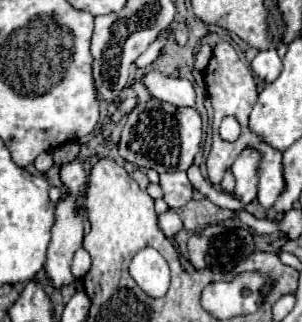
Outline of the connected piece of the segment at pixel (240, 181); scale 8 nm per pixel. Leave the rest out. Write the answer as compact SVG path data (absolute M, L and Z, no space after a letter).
M243 148L237 160L231 166L231 172L237 180L235 198L239 198L245 206L257 198L257 184L259 184L259 166L261 166L261 152L257 148Z

